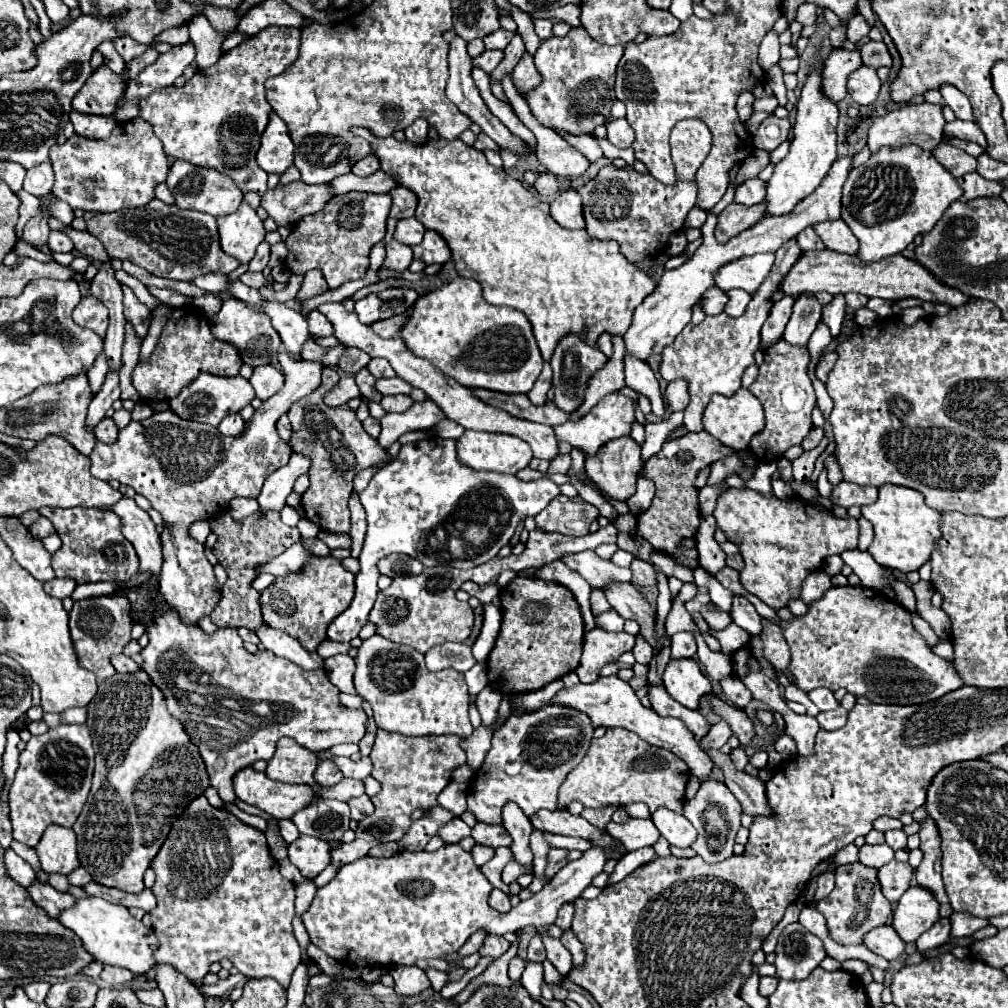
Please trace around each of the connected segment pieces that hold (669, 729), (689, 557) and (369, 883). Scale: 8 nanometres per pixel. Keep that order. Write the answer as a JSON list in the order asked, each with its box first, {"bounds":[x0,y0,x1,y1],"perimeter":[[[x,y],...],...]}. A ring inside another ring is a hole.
[{"bounds":[551,674,713,780],"perimeter":[[[617,674],[607,676],[607,678],[601,676],[599,680],[595,680],[591,684],[579,684],[579,686],[573,686],[573,688],[563,688],[551,702],[571,706],[571,708],[577,708],[577,710],[589,714],[593,726],[605,726],[605,728],[621,726],[621,728],[635,732],[639,738],[643,738],[645,742],[649,742],[653,746],[661,746],[661,748],[671,750],[673,754],[677,754],[689,766],[691,774],[697,776],[699,780],[703,780],[705,776],[711,774],[713,762],[701,750],[693,732],[689,732],[689,728],[679,718],[661,718],[661,716],[657,716],[657,712],[653,708],[643,706],[639,702],[637,694],[631,690],[631,686],[627,682],[623,682]]]},{"bounds":[635,432,733,568],"perimeter":[[[687,432],[681,438],[665,440],[661,452],[651,456],[641,470],[641,478],[649,478],[655,482],[655,498],[651,506],[637,516],[637,528],[635,534],[647,540],[655,550],[665,552],[671,556],[677,564],[683,564],[687,568],[697,568],[697,548],[687,548],[685,540],[695,540],[699,530],[699,490],[695,488],[697,474],[707,468],[711,462],[717,462],[725,456],[733,454],[733,450],[721,446],[717,438],[703,432]]]},{"bounds":[303,844,607,976],"perimeter":[[[447,844],[437,852],[403,850],[389,858],[365,856],[345,864],[329,884],[317,890],[311,908],[303,914],[303,924],[311,942],[327,956],[347,964],[365,960],[369,966],[415,966],[417,960],[445,960],[445,956],[457,952],[477,930],[503,936],[533,924],[543,936],[549,960],[561,976],[567,976],[573,968],[571,952],[561,940],[549,938],[545,930],[555,922],[559,906],[581,896],[591,880],[603,872],[607,860],[605,850],[585,850],[581,858],[563,866],[541,892],[519,902],[511,912],[501,914],[487,904],[493,890],[491,882],[459,844]]]}]

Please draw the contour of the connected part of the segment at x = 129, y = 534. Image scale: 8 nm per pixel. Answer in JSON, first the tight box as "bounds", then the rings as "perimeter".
{"bounds":[105,498,163,578],"perimeter":[[[123,498],[115,506],[109,506],[105,510],[113,510],[121,518],[123,536],[135,546],[141,570],[151,572],[153,578],[157,578],[163,564],[163,546],[149,514],[129,498]]]}

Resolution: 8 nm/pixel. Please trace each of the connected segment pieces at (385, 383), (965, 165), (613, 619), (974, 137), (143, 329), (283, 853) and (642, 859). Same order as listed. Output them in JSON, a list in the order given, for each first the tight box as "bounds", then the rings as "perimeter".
[{"bounds":[375,376,413,394],"perimeter":[[[399,376],[389,378],[389,380],[377,380],[375,388],[381,394],[411,394],[411,390],[413,390],[413,386],[409,386],[409,382],[405,382]]]},{"bounds":[933,142,977,178],"perimeter":[[[941,142],[935,150],[933,150],[933,156],[957,178],[961,178],[963,174],[967,172],[973,172],[975,166],[977,166],[977,160],[973,156],[969,156],[965,150],[959,150],[959,148],[953,148],[945,142]]]},{"bounds":[597,610,625,632],"perimeter":[[[609,610],[609,612],[605,612],[605,614],[601,614],[597,618],[597,626],[607,630],[607,632],[621,632],[623,630],[623,622],[625,620],[617,612],[613,612],[613,610]]]},{"bounds":[945,120,987,150],"perimeter":[[[955,120],[955,122],[947,122],[945,124],[945,136],[957,136],[961,140],[969,140],[979,144],[983,150],[987,150],[987,140],[981,132],[981,128],[975,122],[963,122],[963,120]]]},{"bounds":[123,284,151,342],"perimeter":[[[123,284],[123,306],[125,306],[125,320],[133,326],[137,338],[143,342],[143,338],[149,332],[149,324],[151,324],[151,310],[137,300],[137,296],[133,294],[131,288],[127,288]]]},{"bounds":[266,819,288,861],"perimeter":[[[276,819],[271,821],[271,831],[266,832],[266,839],[269,850],[272,856],[281,861],[288,858],[288,846],[280,835],[278,828],[275,825]]]},{"bounds":[609,846,657,884],"perimeter":[[[645,846],[645,848],[639,848],[639,850],[627,852],[627,854],[625,854],[625,856],[619,860],[619,864],[617,864],[615,872],[611,874],[611,882],[609,882],[609,884],[615,884],[615,882],[619,882],[623,876],[631,874],[635,868],[643,866],[645,862],[653,860],[655,856],[657,856],[657,854],[655,854],[653,846]]]}]

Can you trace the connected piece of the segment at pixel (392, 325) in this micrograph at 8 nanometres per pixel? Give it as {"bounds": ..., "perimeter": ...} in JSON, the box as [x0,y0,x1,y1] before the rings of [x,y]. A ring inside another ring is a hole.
{"bounds":[371,314,405,338],"perimeter":[[[399,314],[399,316],[393,316],[393,318],[387,318],[387,320],[379,320],[379,322],[373,322],[371,324],[371,330],[381,336],[381,338],[393,338],[399,328],[405,324],[405,314]]]}

